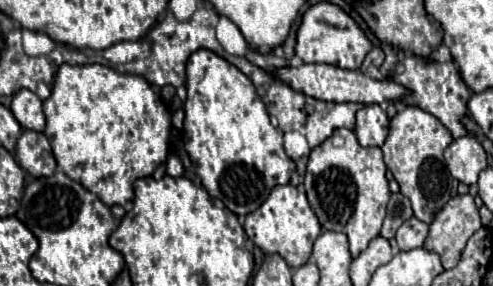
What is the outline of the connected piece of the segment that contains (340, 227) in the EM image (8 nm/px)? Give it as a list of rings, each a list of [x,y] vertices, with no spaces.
[[[336,129],[332,137],[312,149],[304,187],[322,229],[348,235],[352,257],[358,257],[368,243],[380,235],[390,199],[386,165],[380,147],[362,147],[354,131]]]

